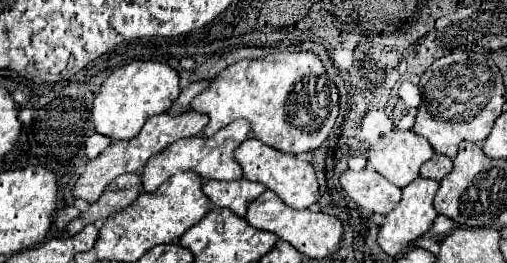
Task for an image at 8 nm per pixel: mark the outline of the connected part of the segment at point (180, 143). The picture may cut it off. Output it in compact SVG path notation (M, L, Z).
M238 119L230 123L226 129L218 131L214 137L190 137L190 139L178 139L170 147L166 147L162 153L154 155L144 171L142 171L142 187L144 191L156 191L164 181L168 181L178 171L196 171L204 179L222 179L222 181L236 181L242 177L242 167L238 167L238 161L234 159L234 149L250 137L250 123L244 119Z

